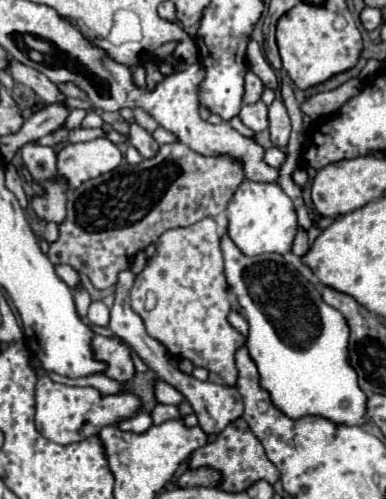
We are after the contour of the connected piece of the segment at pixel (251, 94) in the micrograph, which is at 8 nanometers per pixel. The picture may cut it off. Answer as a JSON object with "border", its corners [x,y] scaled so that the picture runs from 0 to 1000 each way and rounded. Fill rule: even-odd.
{"border":[[[640,142],[635,146],[635,190],[630,190],[630,206],[661,206],[661,202],[671,202],[676,186],[681,186],[676,158],[655,142]]]}

